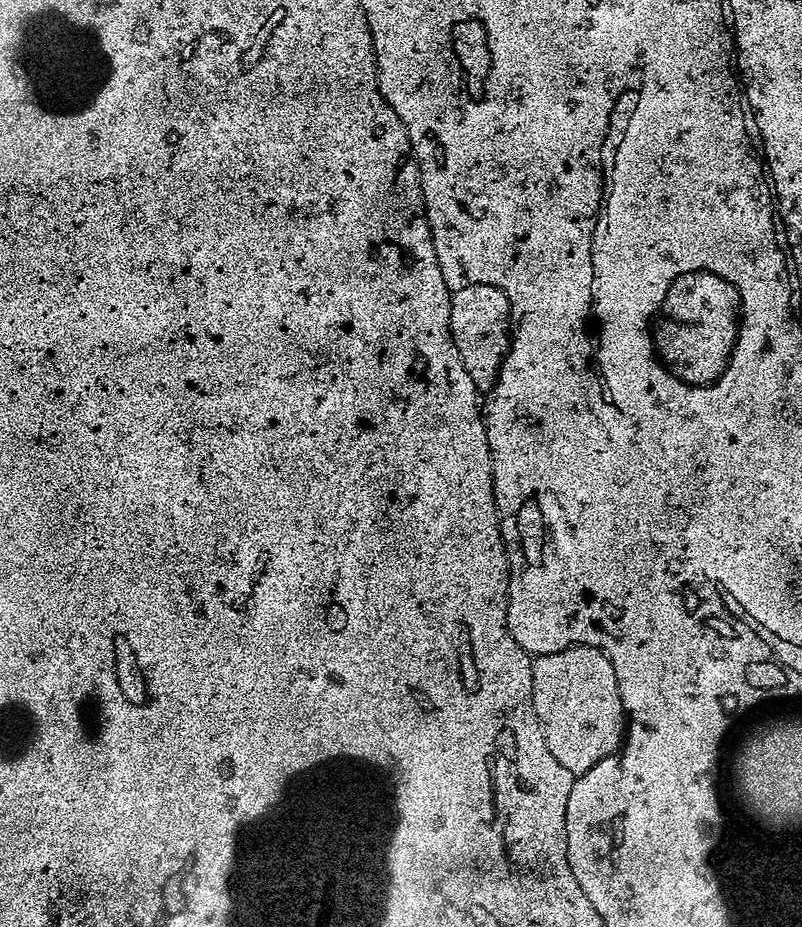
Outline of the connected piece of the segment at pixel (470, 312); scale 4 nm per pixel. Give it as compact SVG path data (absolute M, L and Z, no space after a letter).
M472 283L452 292L448 319L452 341L477 393L486 394L496 384L501 363L508 352L510 321L511 304L500 288L488 283Z

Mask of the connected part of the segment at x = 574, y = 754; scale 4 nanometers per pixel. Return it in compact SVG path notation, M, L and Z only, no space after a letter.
M572 645L564 651L535 657L531 670L531 698L550 754L560 766L570 770L573 777L581 776L602 757L613 755L621 747L626 730L626 713L618 690L617 675L608 656L596 647Z

